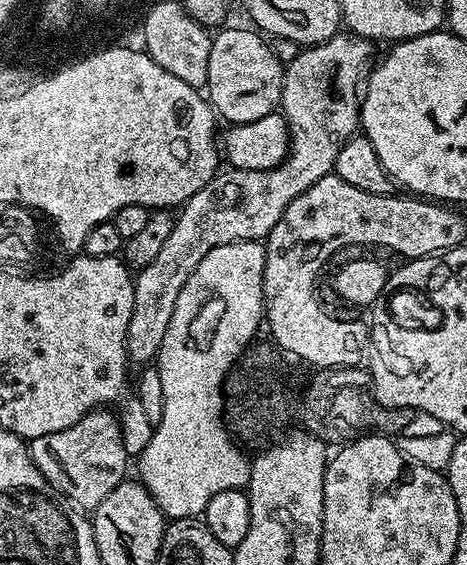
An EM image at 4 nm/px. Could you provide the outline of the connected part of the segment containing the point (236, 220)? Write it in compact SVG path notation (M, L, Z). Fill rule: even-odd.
M340 33L329 41L317 43L314 47L305 47L283 72L283 101L281 114L287 119L287 128L291 134L291 149L271 171L237 171L220 170L193 197L189 197L174 216L169 237L161 245L157 257L149 261L149 265L138 268L134 276L135 300L133 301L133 317L129 317L129 333L127 334L127 358L132 364L147 365L158 356L161 341L165 341L165 329L169 329L169 321L173 318L173 305L185 289L185 281L197 269L197 265L213 249L230 243L244 241L263 241L267 234L281 221L281 213L289 209L289 205L309 185L317 185L321 177L332 174L335 170L337 153L343 146L356 138L360 130L359 108L361 106L361 88L371 73L376 44L370 39L363 39L354 33Z

